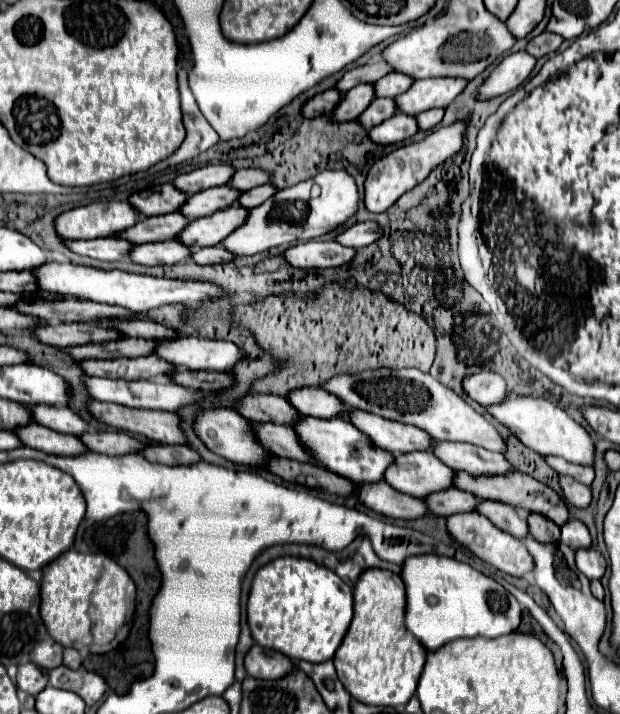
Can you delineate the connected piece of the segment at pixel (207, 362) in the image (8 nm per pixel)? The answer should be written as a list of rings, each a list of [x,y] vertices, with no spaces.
[[[181,336],[179,340],[159,340],[159,358],[175,364],[179,370],[231,370],[245,358],[245,352],[233,342]]]

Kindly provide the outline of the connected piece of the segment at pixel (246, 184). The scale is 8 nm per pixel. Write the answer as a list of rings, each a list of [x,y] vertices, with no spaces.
[[[247,168],[247,170],[237,170],[233,180],[229,182],[229,186],[233,188],[239,188],[241,192],[247,192],[255,186],[263,186],[271,180],[271,174],[261,170],[261,168]]]

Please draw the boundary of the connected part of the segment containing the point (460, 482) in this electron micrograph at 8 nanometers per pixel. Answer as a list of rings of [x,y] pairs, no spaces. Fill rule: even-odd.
[[[457,472],[455,486],[467,492],[475,492],[475,496],[479,496],[481,500],[495,500],[495,502],[503,502],[515,508],[523,508],[529,514],[541,514],[547,520],[555,522],[557,526],[563,526],[569,520],[569,510],[565,502],[559,498],[559,494],[547,484],[521,472],[511,472],[511,476],[481,476],[481,478],[473,478],[473,476],[467,476],[465,472]]]

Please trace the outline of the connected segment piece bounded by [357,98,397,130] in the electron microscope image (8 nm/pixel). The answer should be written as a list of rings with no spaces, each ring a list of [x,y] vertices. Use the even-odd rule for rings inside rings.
[[[375,98],[371,102],[371,106],[367,108],[367,112],[363,112],[363,116],[359,116],[357,120],[367,128],[371,130],[373,126],[381,124],[383,120],[391,118],[393,114],[397,112],[397,104],[393,98]]]

